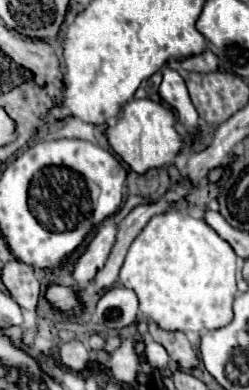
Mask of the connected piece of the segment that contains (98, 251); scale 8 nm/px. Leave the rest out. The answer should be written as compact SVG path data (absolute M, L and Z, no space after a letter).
M102 222L102 226L96 228L96 234L92 242L86 248L86 254L82 254L74 266L72 278L78 286L88 286L94 278L94 274L104 266L114 242L116 242L118 226L112 222Z

